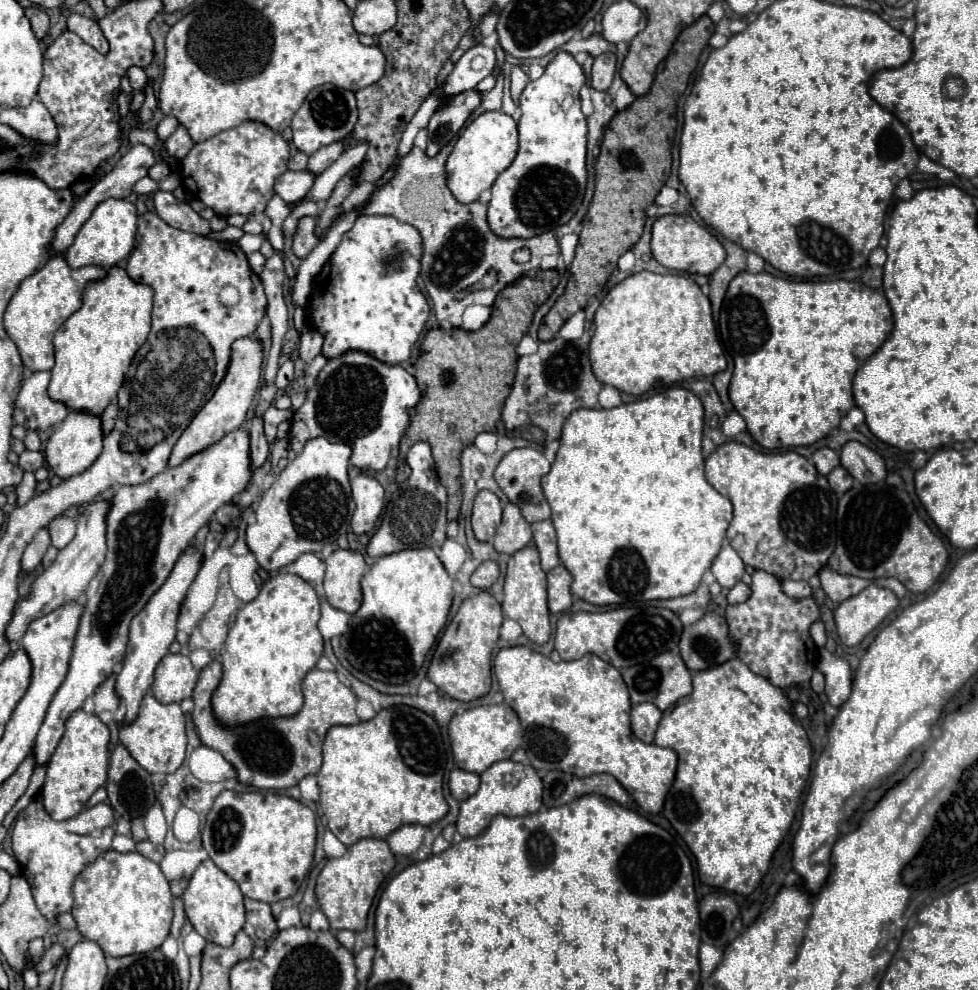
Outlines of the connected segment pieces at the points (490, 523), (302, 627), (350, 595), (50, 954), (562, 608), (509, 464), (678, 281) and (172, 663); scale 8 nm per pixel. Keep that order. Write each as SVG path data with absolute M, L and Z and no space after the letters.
M481 490L475 496L473 516L471 516L471 526L473 526L475 538L479 542L493 540L499 524L501 524L501 502L499 502L499 498L489 490Z
M279 572L263 584L255 600L237 612L221 652L223 678L213 692L213 712L223 724L293 716L301 710L301 682L323 654L323 636L317 628L319 608L319 596L311 584L297 574Z
M335 550L327 558L325 596L329 604L347 614L361 606L361 576L365 574L363 554L357 550Z
M53 944L49 950L43 952L43 958L41 958L39 964L33 964L33 962L27 958L27 968L35 968L35 970L41 974L41 972L51 970L63 956L67 956L67 950L65 950L61 944Z
M557 566L547 572L547 594L549 594L549 612L559 614L567 612L573 604L571 596L571 574L565 566Z
M517 448L517 450L511 450L509 454L505 454L495 470L497 484L507 494L507 498L521 508L527 522L539 522L539 520L547 520L551 516L549 504L541 490L541 478L549 472L549 468L551 468L551 464L543 456L543 452L539 452L535 448Z
M639 272L613 286L595 312L595 334L589 346L589 358L595 378L619 392L632 396L651 393L657 384L673 384L687 378L713 376L725 370L727 360L717 342L711 316L711 302L688 275Z
M165 654L155 670L153 696L161 704L181 702L193 694L197 676L199 672L185 654Z

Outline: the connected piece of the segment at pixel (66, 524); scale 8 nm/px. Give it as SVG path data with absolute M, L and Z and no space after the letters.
M59 516L59 518L55 518L49 526L49 532L51 532L51 540L53 540L53 546L55 548L65 548L71 540L73 540L73 536L75 536L75 520L69 520L69 518L65 518L65 516Z

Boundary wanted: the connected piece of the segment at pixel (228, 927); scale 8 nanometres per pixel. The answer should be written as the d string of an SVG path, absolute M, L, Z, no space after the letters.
M205 860L193 872L187 890L183 892L185 914L193 928L207 940L219 946L229 946L235 940L235 934L245 924L245 908L243 908L243 894L235 880L231 880L223 870L219 870L213 860Z

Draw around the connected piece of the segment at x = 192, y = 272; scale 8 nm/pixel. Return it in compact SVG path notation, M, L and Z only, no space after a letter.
M145 212L139 216L137 246L131 252L125 270L133 282L147 284L155 292L151 336L163 328L189 326L199 330L213 348L219 384L231 360L231 344L237 338L253 336L267 308L263 284L251 270L239 244L177 230L161 220L157 212Z

